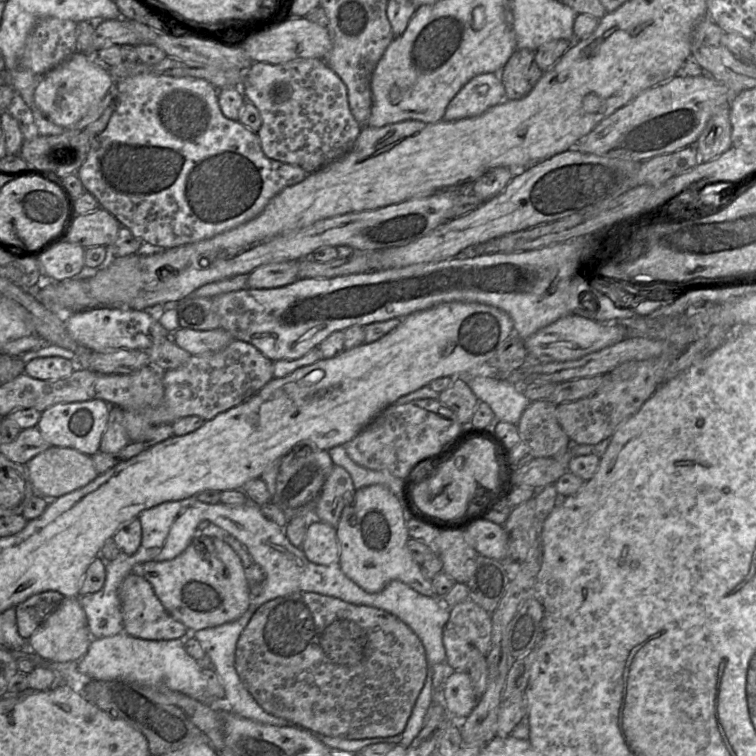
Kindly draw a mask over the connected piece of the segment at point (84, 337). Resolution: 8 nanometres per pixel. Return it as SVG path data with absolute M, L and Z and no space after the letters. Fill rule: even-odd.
M97 307L87 309L66 315L64 322L68 333L75 341L96 352L118 349L148 351L156 343L172 336L148 312L129 308Z

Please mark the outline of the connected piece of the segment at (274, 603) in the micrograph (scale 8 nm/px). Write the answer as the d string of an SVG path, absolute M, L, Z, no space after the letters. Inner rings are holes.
M297 592L262 604L240 635L235 652L235 669L241 682L267 713L286 719L314 733L351 740L389 737L402 734L427 676L427 658L418 636L394 615L370 606L354 605L338 598L313 592Z

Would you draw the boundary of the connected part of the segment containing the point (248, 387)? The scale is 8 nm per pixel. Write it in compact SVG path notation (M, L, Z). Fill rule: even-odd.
M234 339L219 352L191 355L183 366L162 372L164 403L167 405L168 410L171 410L173 421L186 416L198 416L207 421L246 401L273 378L273 361L265 357L253 345Z

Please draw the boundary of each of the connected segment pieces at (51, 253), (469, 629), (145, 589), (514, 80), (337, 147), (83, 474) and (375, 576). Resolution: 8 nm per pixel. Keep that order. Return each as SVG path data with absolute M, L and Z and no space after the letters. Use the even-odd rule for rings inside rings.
M67 241L56 244L42 253L37 260L42 270L43 281L60 282L87 272L84 263L85 249Z
M467 599L449 609L449 619L443 628L446 663L455 671L467 671L480 658L487 657L492 631L491 613Z
M129 573L118 589L123 632L146 640L174 640L187 632L187 627L170 615L156 596L150 583L141 575Z
M516 49L501 69L506 99L518 100L527 96L543 73L535 62L535 51Z
M295 59L282 64L252 63L241 90L246 101L255 105L261 115L262 124L257 135L264 154L282 163L300 166L308 174L349 152L361 132L362 126L348 106L345 84L322 59Z
M68 447L46 449L27 464L28 480L37 495L47 500L54 500L75 491L94 480L98 472L90 456Z
M380 484L356 490L353 501L342 511L339 523L335 528L339 543L338 565L342 572L365 592L378 593L389 582L397 580L423 596L435 596L431 582L422 575L420 565L413 560L406 547L406 542L410 538L406 526L407 519L410 518L407 518L400 500Z

